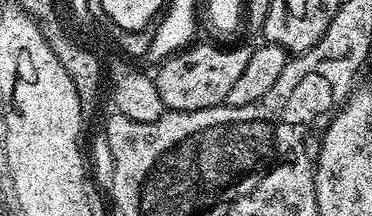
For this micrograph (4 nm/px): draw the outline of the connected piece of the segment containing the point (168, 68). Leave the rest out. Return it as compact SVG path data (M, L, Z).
M206 43L200 44L199 47L196 47L196 45L187 46L170 56L157 68L159 70L158 75L156 74L158 92L160 93L160 101L166 111L199 111L200 109L225 104L233 83L240 78L240 73L244 73L244 68L248 66L251 48L246 47L246 45L213 46L209 47Z

